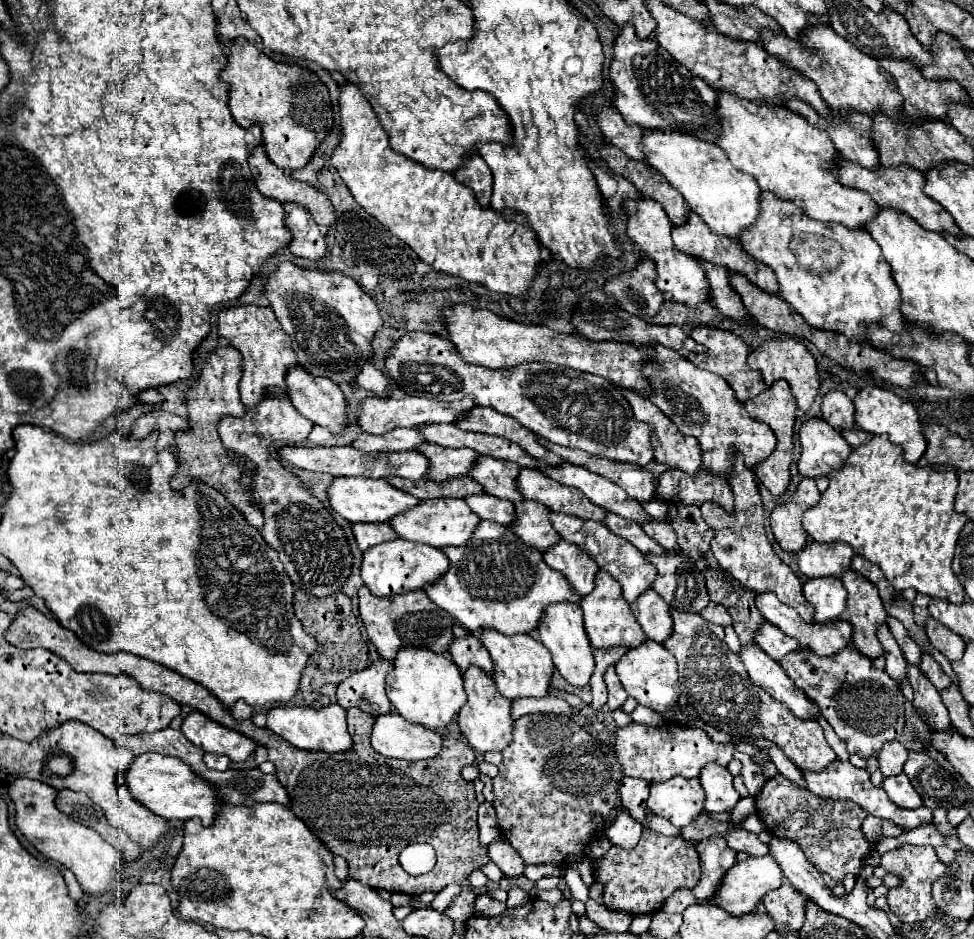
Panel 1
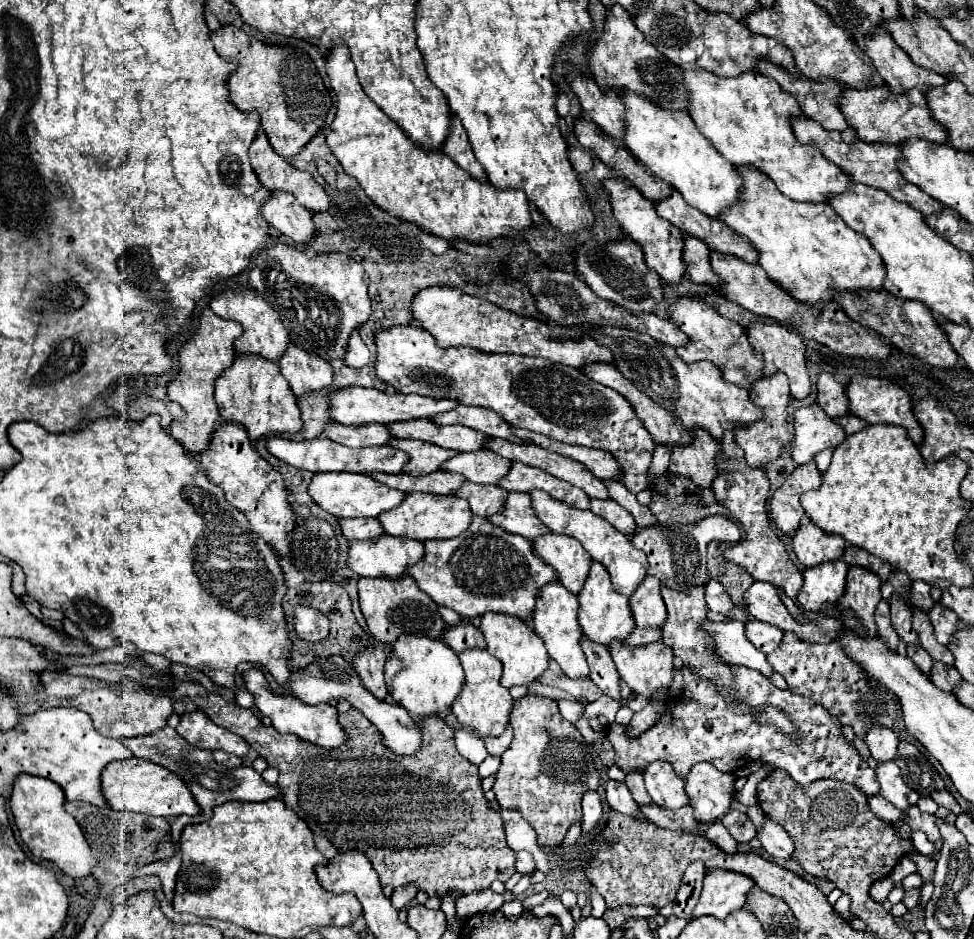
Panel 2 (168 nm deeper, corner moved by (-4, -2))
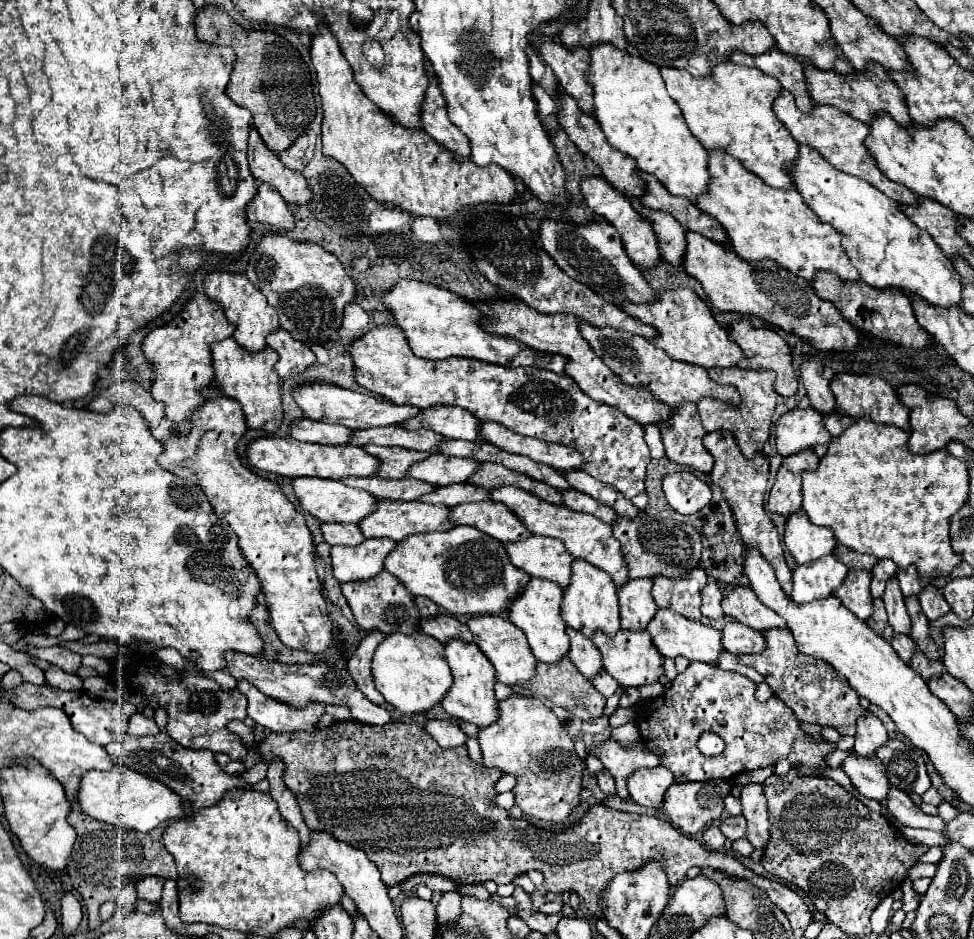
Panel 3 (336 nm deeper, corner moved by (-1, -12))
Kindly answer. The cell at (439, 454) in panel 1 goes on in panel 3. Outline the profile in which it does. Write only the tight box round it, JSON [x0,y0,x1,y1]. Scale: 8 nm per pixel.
[363,445,427,479]

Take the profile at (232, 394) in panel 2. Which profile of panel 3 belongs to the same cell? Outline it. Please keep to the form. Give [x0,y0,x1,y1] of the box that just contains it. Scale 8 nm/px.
[211,337,283,433]

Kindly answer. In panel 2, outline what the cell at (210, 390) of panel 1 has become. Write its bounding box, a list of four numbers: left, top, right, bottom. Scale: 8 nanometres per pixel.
[168,307,242,455]

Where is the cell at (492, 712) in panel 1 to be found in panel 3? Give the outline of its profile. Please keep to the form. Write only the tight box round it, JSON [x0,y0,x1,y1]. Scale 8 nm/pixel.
[441,639,499,727]

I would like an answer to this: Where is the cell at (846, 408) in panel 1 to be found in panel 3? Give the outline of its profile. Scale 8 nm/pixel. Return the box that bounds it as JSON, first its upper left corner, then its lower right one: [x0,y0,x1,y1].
[801,361,835,413]

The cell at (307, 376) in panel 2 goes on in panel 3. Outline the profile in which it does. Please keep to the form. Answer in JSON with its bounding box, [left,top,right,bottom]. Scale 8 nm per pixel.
[267,327,315,377]

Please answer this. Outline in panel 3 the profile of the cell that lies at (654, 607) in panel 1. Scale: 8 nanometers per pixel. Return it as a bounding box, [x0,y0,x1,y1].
[619,579,657,629]

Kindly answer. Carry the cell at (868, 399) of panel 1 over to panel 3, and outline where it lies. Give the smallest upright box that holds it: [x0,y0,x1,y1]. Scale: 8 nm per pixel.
[829,373,909,431]

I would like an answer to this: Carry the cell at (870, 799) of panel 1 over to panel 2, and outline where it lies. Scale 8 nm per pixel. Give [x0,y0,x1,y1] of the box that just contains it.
[608,667,880,797]

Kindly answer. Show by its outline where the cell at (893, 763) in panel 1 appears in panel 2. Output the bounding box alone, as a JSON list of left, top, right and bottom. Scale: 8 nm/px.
[866,727,900,763]

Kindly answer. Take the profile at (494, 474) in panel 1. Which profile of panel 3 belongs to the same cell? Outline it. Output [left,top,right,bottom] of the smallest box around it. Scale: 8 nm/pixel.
[407,453,479,487]

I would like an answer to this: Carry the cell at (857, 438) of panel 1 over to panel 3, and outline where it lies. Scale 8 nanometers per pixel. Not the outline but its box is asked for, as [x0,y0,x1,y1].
[823,411,855,437]

